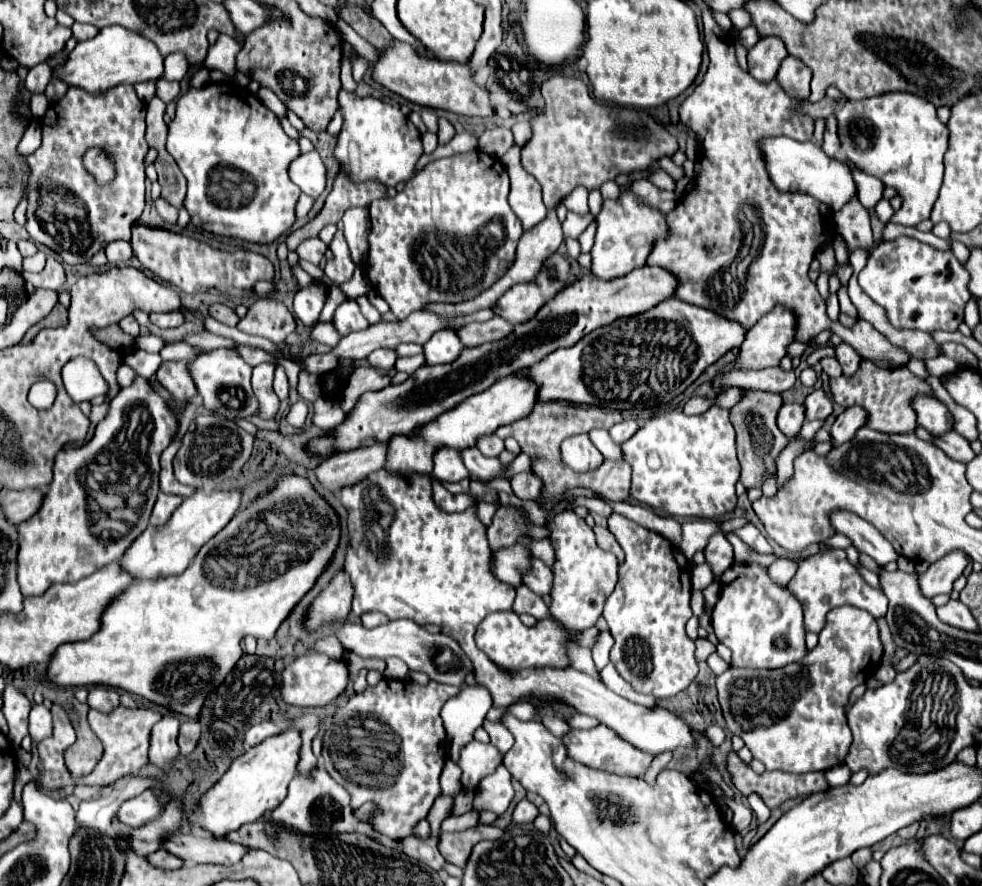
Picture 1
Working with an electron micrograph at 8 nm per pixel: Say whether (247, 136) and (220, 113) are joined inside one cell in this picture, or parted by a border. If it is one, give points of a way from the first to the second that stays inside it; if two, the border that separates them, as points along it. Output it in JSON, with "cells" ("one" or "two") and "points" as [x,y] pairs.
{"cells":"one","points":[[238,143]]}

